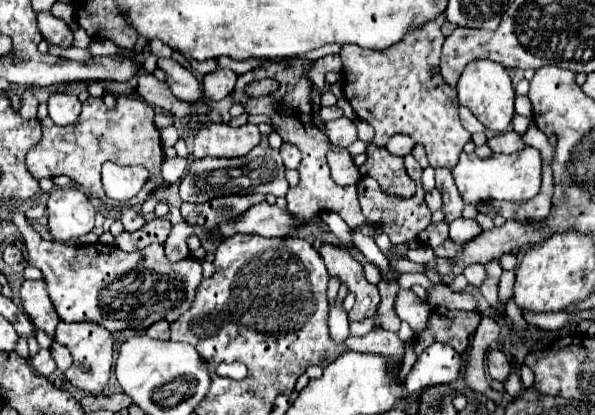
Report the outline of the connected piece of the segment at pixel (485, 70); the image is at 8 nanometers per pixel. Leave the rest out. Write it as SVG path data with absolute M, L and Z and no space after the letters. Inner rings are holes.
M478 60L478 62L470 62L470 66L466 66L466 70L460 74L458 84L458 102L460 106L470 108L470 112L488 128L488 130L496 130L502 132L508 128L512 116L514 116L514 88L508 76L508 70L504 66L500 66L498 62L490 62L490 60Z

